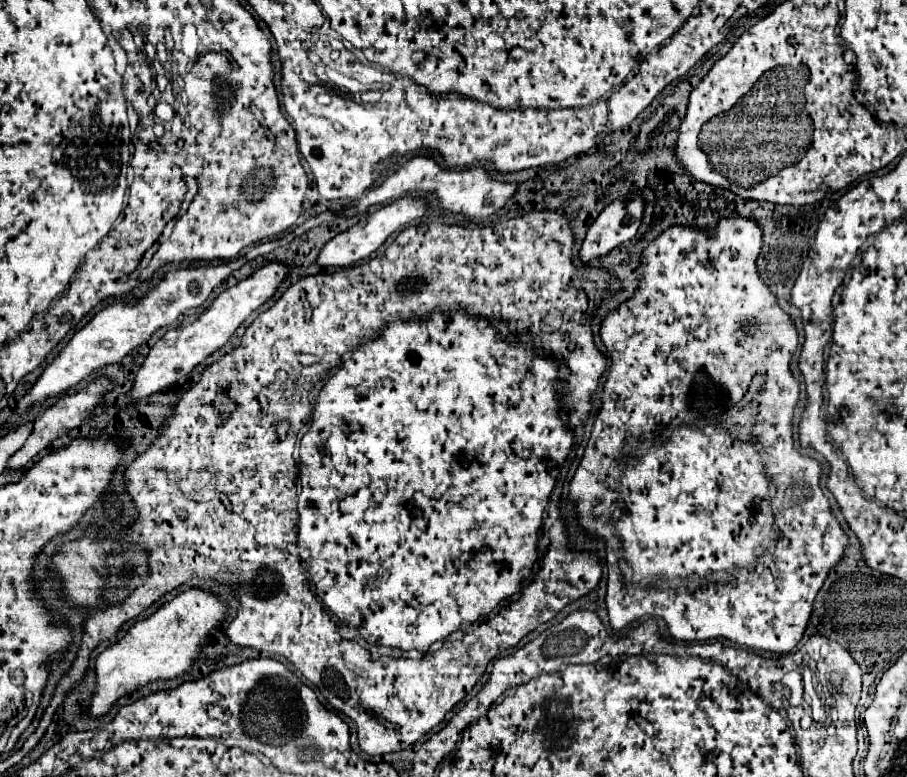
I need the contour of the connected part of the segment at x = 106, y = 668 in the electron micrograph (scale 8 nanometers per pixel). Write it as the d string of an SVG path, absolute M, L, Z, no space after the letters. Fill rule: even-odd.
M187 589L173 601L161 605L151 617L137 621L121 641L109 645L97 657L97 691L93 693L87 711L93 717L101 717L119 697L135 691L137 687L143 687L157 679L173 679L181 673L191 671L205 639L225 619L225 611L227 607L213 593Z

